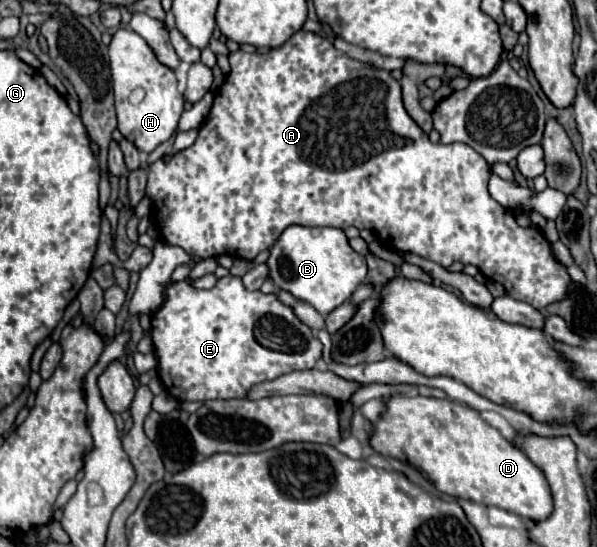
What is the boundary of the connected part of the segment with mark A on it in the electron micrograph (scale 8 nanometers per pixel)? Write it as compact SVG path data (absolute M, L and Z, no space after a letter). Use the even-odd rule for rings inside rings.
M305 29L297 31L283 43L283 47L271 49L269 53L233 51L229 53L229 65L231 71L225 77L225 83L221 85L207 119L199 127L197 141L189 149L175 153L169 163L159 159L149 167L147 195L153 199L151 217L159 225L159 235L163 241L171 245L179 245L187 253L197 257L231 255L241 259L255 259L261 251L269 249L289 225L329 225L337 229L355 225L357 229L373 231L383 241L383 245L391 249L397 249L401 253L415 253L433 263L439 263L441 267L449 267L455 261L461 261L463 265L475 265L485 277L489 277L495 283L501 283L509 297L525 301L539 311L567 297L571 277L567 273L567 267L555 259L551 243L545 239L543 231L537 227L519 227L513 217L513 211L501 207L489 195L487 181L491 171L487 161L475 149L469 149L469 145L461 145L461 143L443 145L443 143L429 141L423 129L407 115L401 101L401 85L397 79L391 77L389 71L375 69L367 63L349 59L345 53L337 51L327 37L309 33Z

